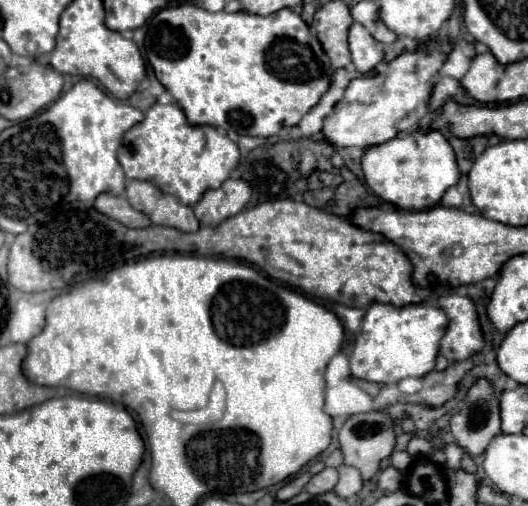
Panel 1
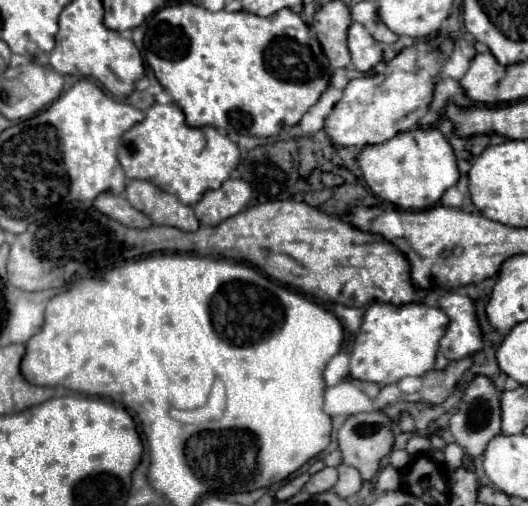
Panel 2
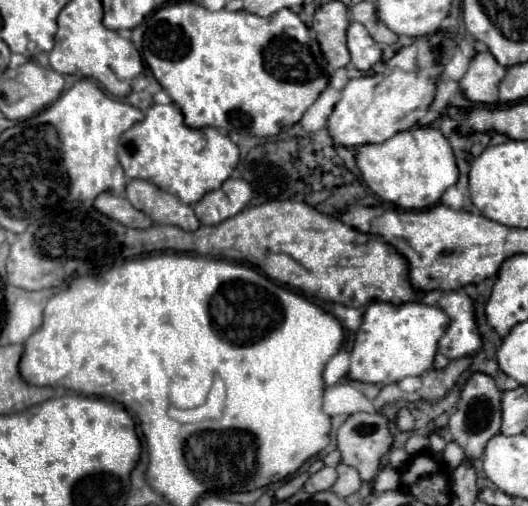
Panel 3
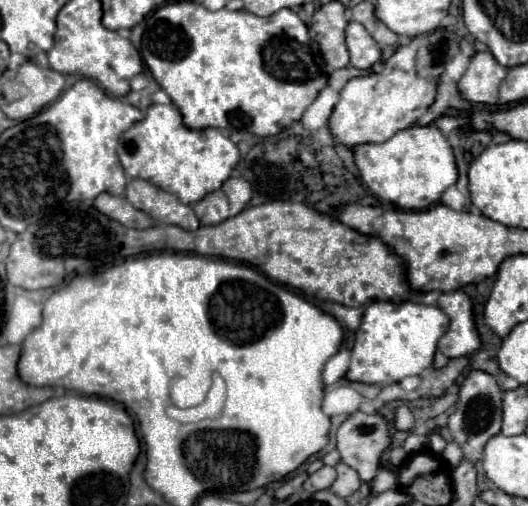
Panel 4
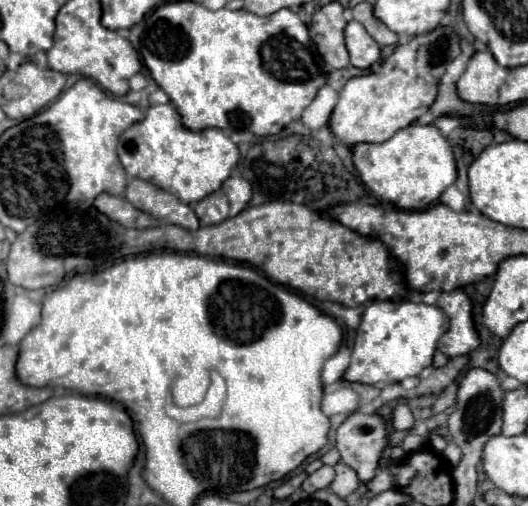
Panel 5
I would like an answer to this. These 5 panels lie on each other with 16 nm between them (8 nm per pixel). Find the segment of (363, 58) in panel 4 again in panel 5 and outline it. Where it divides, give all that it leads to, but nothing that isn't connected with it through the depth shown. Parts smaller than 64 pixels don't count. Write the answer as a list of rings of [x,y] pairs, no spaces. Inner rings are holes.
[[[350,20],[344,28],[344,36],[352,66],[366,70],[380,60],[380,46],[376,44],[376,40],[372,40],[372,36],[368,36],[366,28],[360,22]]]

